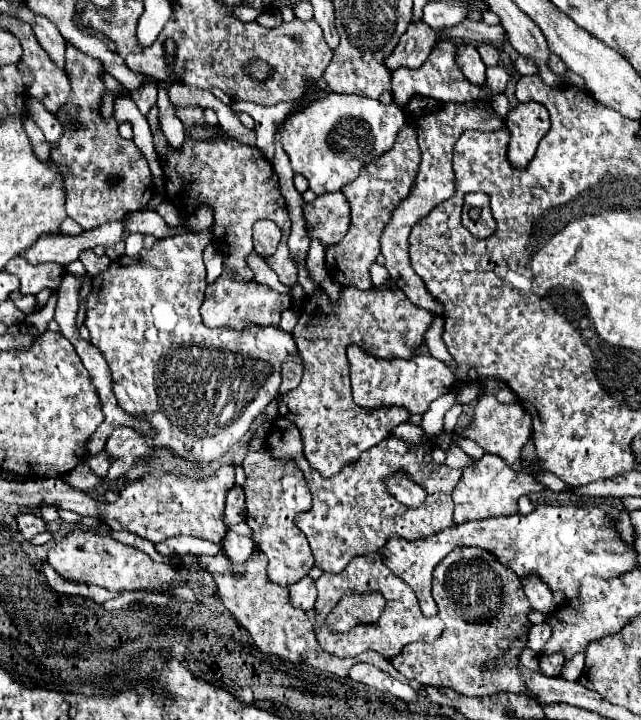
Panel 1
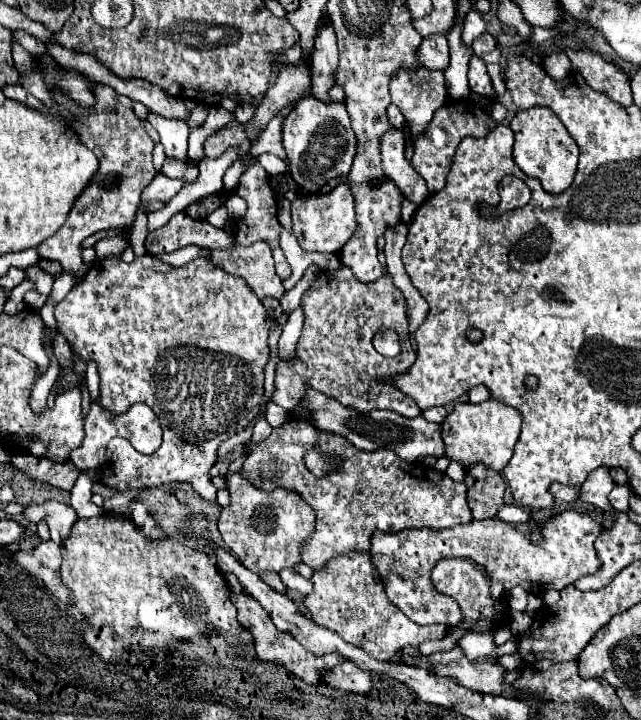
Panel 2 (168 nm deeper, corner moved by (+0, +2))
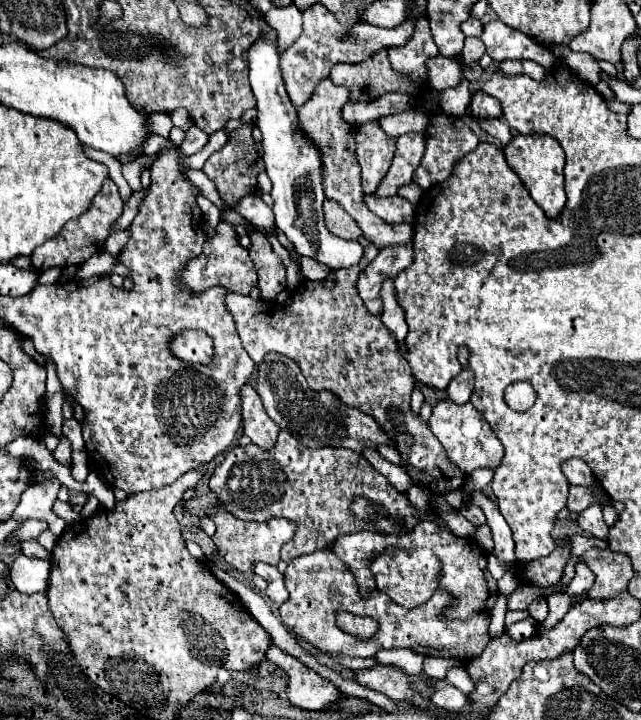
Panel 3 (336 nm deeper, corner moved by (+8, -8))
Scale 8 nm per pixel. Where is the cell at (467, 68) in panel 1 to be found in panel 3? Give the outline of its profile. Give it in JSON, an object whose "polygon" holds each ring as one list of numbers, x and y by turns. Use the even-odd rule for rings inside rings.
{"polygon":[[475,92,469,108,473,118,501,118,501,104,485,92]]}

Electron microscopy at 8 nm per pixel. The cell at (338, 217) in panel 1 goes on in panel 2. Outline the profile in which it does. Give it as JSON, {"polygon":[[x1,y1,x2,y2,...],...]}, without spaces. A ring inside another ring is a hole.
{"polygon":[[339,184,327,194,319,196,301,196,291,204,293,212,293,234,299,242,299,246,307,252,339,252,343,244,353,236,355,232,355,202,351,196,351,190,347,184]]}

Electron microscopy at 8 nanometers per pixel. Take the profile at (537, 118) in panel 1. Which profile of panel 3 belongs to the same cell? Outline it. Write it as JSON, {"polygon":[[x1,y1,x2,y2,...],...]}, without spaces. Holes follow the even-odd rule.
{"polygon":[[535,134,535,136,515,136,509,146,505,146,505,158,515,168,523,184,527,186,531,198,543,208,547,218,557,218,563,212,563,206,567,202,565,190,563,190,563,166,565,166,565,152,561,144,555,138]]}

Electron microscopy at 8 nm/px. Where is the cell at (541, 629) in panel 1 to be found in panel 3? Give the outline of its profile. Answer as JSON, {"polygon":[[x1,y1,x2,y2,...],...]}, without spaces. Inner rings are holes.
{"polygon":[[451,668,451,670,447,670,445,680,451,682,453,686,457,686,463,694,473,692,473,680,471,680,469,674,465,672,465,668]]}

